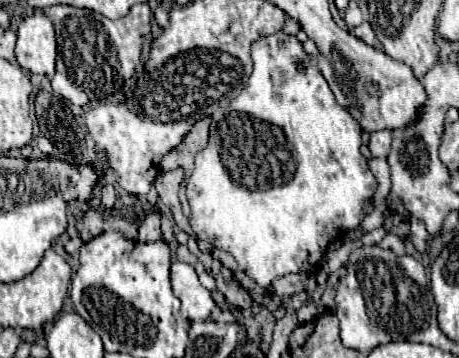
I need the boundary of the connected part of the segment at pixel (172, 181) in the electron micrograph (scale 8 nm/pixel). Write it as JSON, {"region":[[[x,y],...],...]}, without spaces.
{"region":[[[176,168],[172,172],[160,172],[154,180],[154,186],[162,198],[162,202],[172,210],[172,216],[176,220],[176,226],[180,230],[184,230],[186,234],[194,236],[192,232],[192,226],[188,222],[188,218],[184,216],[182,212],[182,206],[180,206],[180,200],[178,200],[178,190],[180,190],[180,184],[184,180],[184,170],[182,168]]]}

